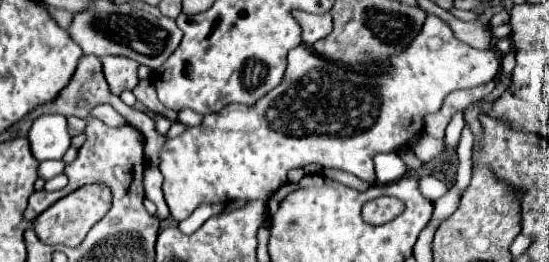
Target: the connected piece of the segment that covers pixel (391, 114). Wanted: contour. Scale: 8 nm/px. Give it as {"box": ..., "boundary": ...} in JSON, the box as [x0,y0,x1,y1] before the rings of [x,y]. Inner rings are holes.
{"box":[160,16,500,222],"boundary":[[[428,16],[420,34],[412,40],[412,44],[408,44],[408,48],[404,48],[404,52],[400,52],[400,56],[388,56],[382,64],[384,70],[352,70],[344,64],[338,64],[338,62],[332,62],[332,60],[326,60],[318,54],[314,54],[306,44],[300,44],[296,48],[292,48],[288,52],[288,70],[282,78],[282,82],[270,90],[262,100],[258,100],[252,108],[244,106],[244,104],[230,104],[226,106],[222,112],[214,112],[214,114],[208,114],[204,116],[204,122],[200,126],[194,126],[194,128],[186,128],[180,136],[176,138],[170,138],[166,140],[164,148],[160,150],[160,172],[164,176],[164,184],[162,184],[162,190],[164,190],[164,200],[170,208],[170,216],[180,222],[184,218],[188,218],[194,208],[202,202],[232,202],[232,200],[268,200],[276,188],[280,188],[284,182],[286,182],[286,172],[292,170],[292,168],[304,168],[308,164],[320,164],[324,168],[340,168],[340,170],[346,170],[354,176],[358,176],[360,180],[366,181],[369,184],[374,182],[374,164],[372,164],[372,158],[378,154],[378,152],[396,152],[396,150],[402,150],[404,146],[410,146],[412,138],[416,136],[422,136],[424,132],[424,116],[428,116],[430,112],[436,112],[440,110],[444,98],[454,92],[454,90],[466,90],[466,88],[476,88],[480,84],[488,84],[496,78],[498,70],[500,70],[500,62],[498,62],[498,56],[494,54],[494,50],[478,50],[478,48],[472,48],[460,40],[454,38],[450,26],[446,22],[442,22],[440,18],[436,16]]]}

